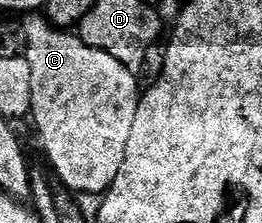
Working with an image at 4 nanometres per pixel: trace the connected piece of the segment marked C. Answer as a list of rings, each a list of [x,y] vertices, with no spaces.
[[[28,16],[23,19],[23,23],[28,41],[26,57],[30,64],[30,118],[31,121],[36,121],[44,154],[48,157],[47,165],[58,182],[60,177],[60,182],[64,185],[61,187],[77,195],[103,195],[114,184],[114,176],[118,176],[122,160],[126,160],[126,144],[130,141],[130,132],[134,128],[134,112],[138,112],[142,97],[137,75],[129,67],[114,60],[114,56],[110,56],[105,50],[90,48],[90,44],[83,42],[75,33],[53,26],[47,17]]]

